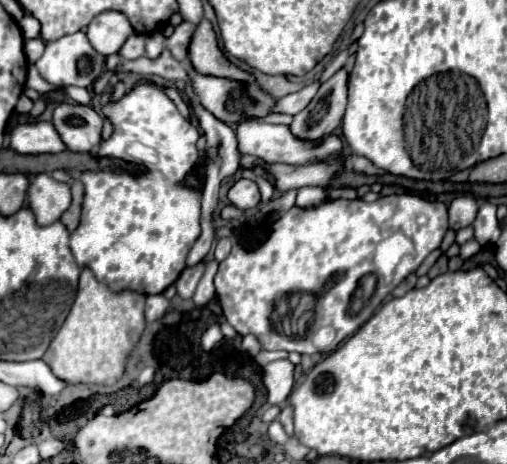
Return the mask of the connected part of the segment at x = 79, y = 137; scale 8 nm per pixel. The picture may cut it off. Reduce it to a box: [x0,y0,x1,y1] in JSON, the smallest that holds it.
[51,103,103,153]

